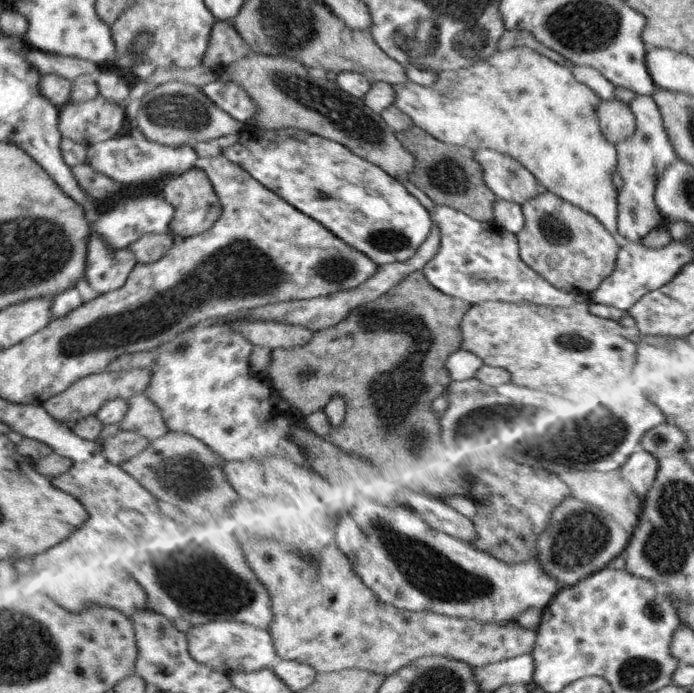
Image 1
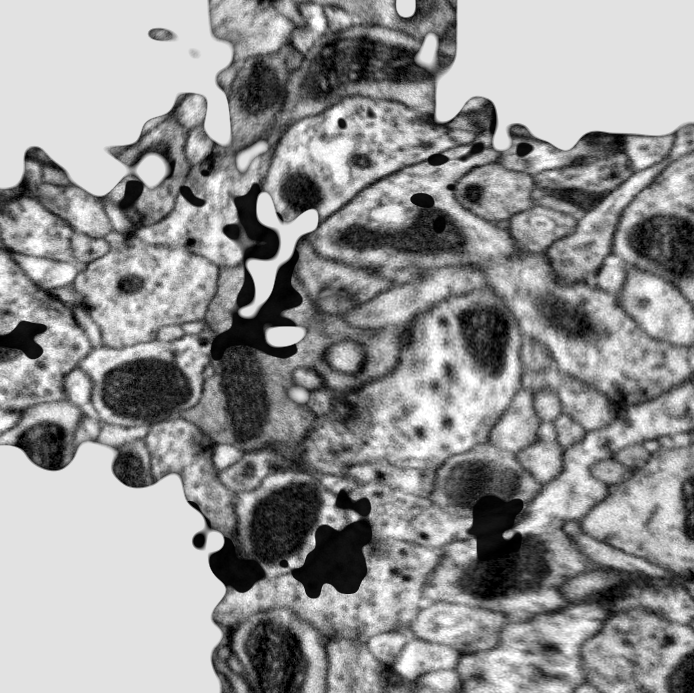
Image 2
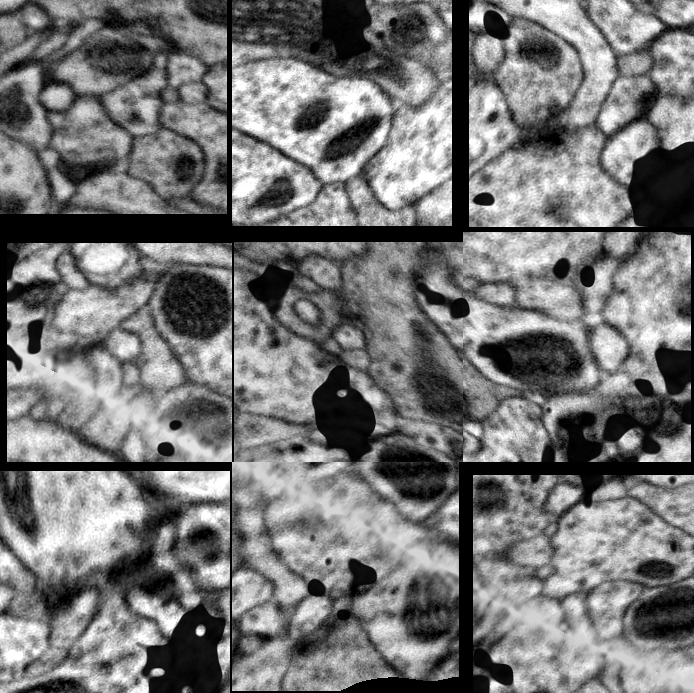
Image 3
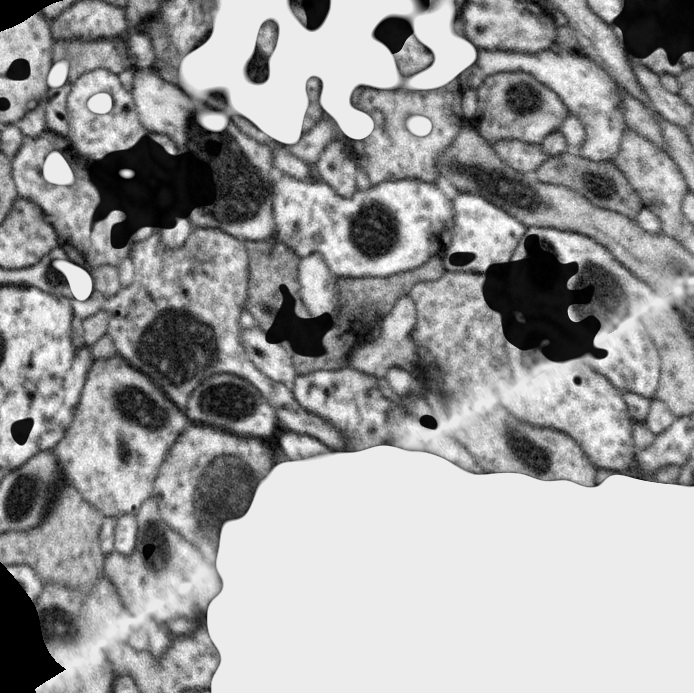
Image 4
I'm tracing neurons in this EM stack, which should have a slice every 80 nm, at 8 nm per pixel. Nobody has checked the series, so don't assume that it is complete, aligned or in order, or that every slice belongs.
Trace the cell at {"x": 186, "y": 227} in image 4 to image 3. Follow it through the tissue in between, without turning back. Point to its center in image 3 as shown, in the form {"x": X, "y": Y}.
{"x": 564, "y": 497}

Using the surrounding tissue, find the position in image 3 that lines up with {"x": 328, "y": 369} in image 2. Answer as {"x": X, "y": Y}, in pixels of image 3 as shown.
{"x": 333, "y": 334}

